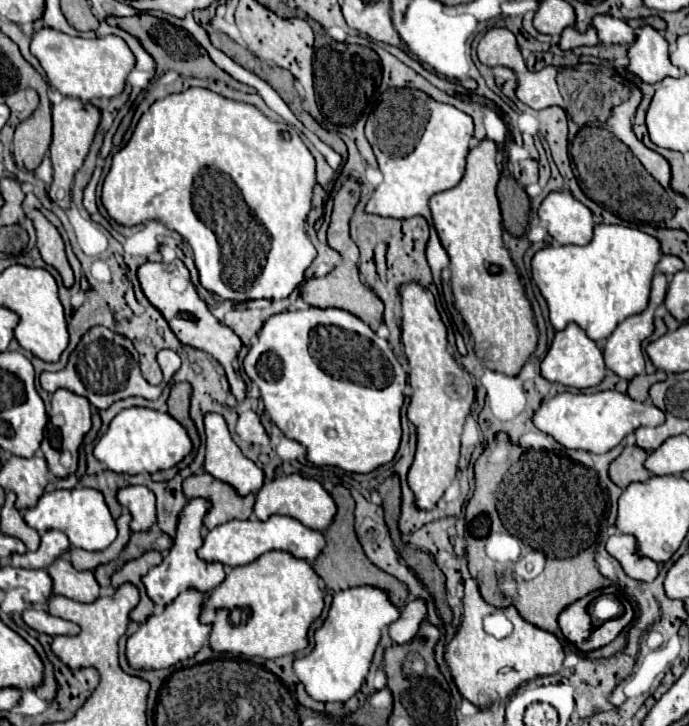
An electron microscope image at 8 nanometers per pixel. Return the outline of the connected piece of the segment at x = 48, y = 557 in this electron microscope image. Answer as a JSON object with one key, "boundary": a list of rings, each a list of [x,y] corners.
{"boundary":[[[48,530],[42,536],[40,548],[36,552],[14,554],[12,556],[12,566],[46,570],[56,558],[60,558],[68,550],[68,546],[70,546],[70,542],[68,542],[68,536],[64,532],[60,532],[60,530]]]}

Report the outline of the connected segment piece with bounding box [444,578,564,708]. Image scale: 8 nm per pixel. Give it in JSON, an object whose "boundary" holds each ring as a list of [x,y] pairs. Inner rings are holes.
{"boundary":[[[474,578],[464,580],[464,618],[460,624],[460,630],[452,638],[452,642],[446,648],[446,662],[452,670],[452,678],[460,690],[460,694],[470,700],[478,708],[488,708],[496,702],[506,700],[522,682],[532,680],[536,676],[554,674],[562,668],[564,660],[564,648],[560,640],[540,630],[532,624],[528,624],[514,608],[506,608],[506,616],[512,620],[514,630],[508,638],[498,640],[484,632],[482,618],[486,614],[486,602],[480,596],[478,584]]]}

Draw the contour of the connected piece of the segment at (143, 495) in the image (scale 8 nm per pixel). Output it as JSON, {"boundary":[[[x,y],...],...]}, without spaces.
{"boundary":[[[126,486],[118,492],[118,502],[132,514],[130,528],[134,532],[150,530],[156,524],[154,494],[146,486]]]}

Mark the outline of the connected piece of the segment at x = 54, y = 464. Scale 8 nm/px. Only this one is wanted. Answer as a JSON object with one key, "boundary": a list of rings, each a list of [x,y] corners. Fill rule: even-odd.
{"boundary":[[[56,390],[50,402],[50,422],[48,422],[48,436],[46,442],[56,450],[56,452],[42,452],[48,464],[48,469],[52,475],[59,478],[64,478],[68,474],[76,472],[78,466],[78,448],[82,444],[84,434],[90,430],[90,402],[84,396],[78,396],[70,390]],[[52,432],[58,436],[58,446],[52,444]]]}

